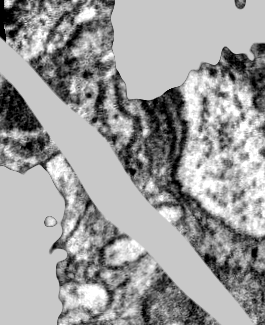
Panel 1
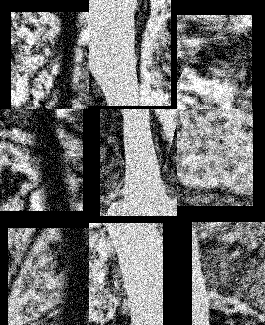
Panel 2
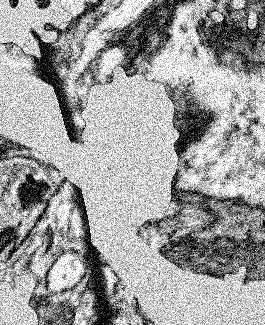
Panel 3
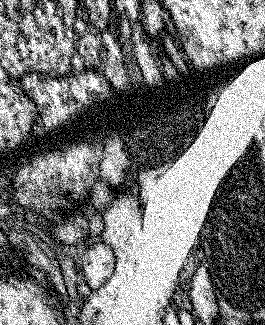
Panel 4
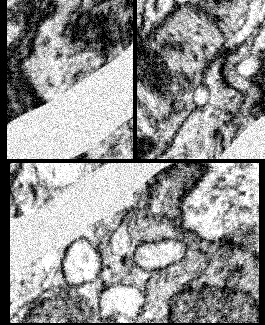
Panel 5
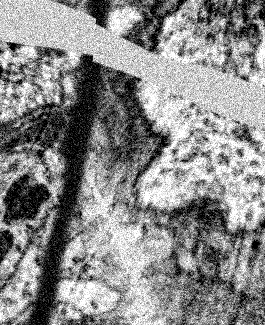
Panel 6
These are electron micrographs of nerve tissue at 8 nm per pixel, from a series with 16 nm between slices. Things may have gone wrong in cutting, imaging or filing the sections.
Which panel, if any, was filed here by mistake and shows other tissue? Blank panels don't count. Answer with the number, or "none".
4

